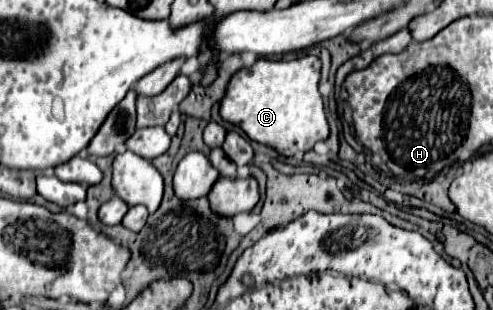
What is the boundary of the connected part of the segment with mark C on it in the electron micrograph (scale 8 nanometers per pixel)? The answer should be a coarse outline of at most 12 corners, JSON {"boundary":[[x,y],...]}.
{"boundary":[[257,59],[219,113],[285,157],[329,137],[321,59]]}

